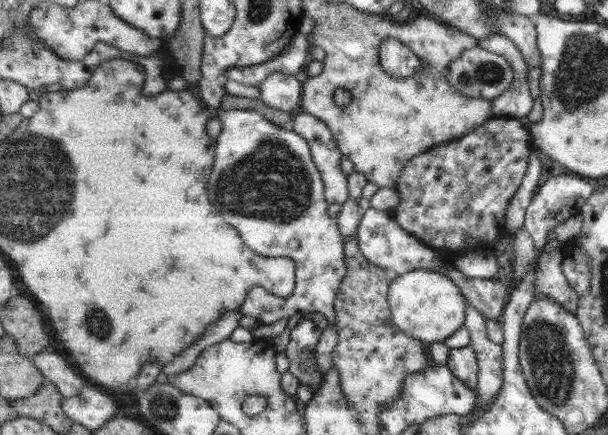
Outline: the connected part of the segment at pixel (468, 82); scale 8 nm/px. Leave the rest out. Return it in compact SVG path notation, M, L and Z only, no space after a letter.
M476 46L465 51L459 58L453 59L451 66L445 72L445 79L447 83L469 99L487 99L491 102L497 95L501 95L511 87L511 83L515 81L515 74L513 74L511 65L501 55Z

